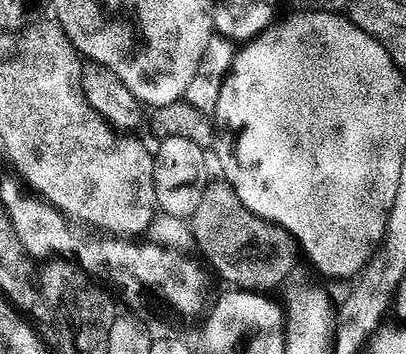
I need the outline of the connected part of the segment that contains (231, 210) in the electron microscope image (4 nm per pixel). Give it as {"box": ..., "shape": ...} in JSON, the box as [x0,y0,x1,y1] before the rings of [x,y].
{"box":[188,179,300,291],"shape":[[[224,179],[217,180],[207,180],[204,195],[200,195],[196,211],[192,211],[188,218],[193,244],[198,244],[197,252],[204,258],[205,264],[230,284],[227,286],[238,291],[271,291],[270,289],[276,288],[293,271],[294,256],[299,256],[300,253],[298,242],[284,227],[273,225],[271,221],[266,221],[260,215],[248,211],[248,207],[240,203],[240,195],[236,195],[232,186]]]}

